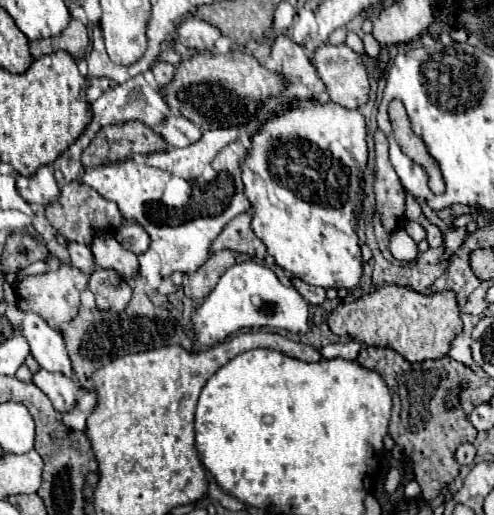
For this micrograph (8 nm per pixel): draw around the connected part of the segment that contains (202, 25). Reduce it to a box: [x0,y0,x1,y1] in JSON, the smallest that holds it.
[176,16,220,52]

